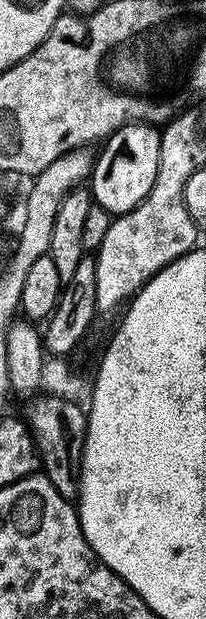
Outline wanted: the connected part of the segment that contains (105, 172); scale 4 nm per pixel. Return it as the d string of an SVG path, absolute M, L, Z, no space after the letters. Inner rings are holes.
M136 123L122 125L116 133L102 142L94 169L89 178L89 188L94 204L105 207L112 215L133 211L149 195L153 179L157 179L157 163L161 155L163 139L154 125Z

